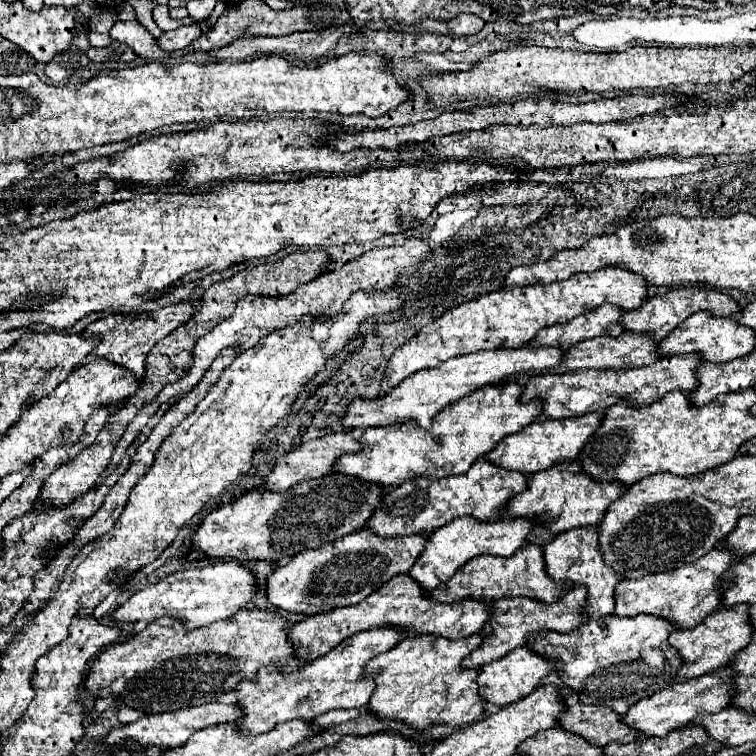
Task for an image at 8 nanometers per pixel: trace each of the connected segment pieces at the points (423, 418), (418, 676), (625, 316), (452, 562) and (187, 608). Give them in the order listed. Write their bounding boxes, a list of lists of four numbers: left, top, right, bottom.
[[341,348,563,428],[363,634,485,730],[619,288,739,342],[409,516,535,592],[113,562,255,630]]

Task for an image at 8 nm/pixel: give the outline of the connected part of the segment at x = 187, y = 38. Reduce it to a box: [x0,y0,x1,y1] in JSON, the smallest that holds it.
[159,22,211,50]

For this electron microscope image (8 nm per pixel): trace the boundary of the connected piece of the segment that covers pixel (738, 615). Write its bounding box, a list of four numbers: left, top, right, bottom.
[669,604,753,682]

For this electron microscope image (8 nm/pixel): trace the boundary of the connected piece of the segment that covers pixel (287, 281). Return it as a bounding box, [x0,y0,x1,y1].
[187,252,329,338]

